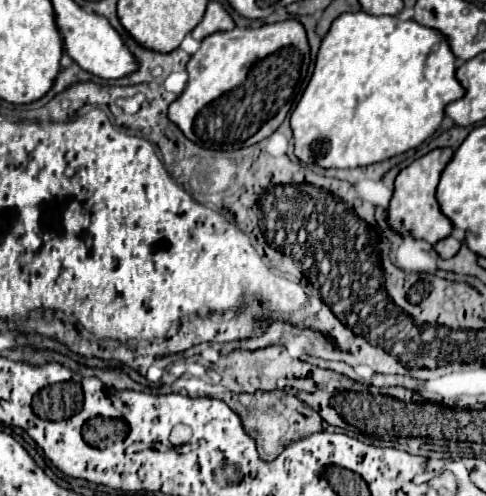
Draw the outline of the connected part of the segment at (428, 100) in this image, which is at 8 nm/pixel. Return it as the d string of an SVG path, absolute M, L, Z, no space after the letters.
M346 12L346 14L340 14L332 22L328 34L324 36L324 40L320 44L318 56L316 56L314 74L312 74L312 78L310 78L310 82L308 82L300 102L298 102L298 106L294 108L294 112L290 116L290 128L292 128L292 134L294 134L294 154L296 154L296 158L300 158L304 164L316 164L320 168L358 168L358 166L368 166L368 164L374 164L374 162L388 160L388 158L392 158L396 154L402 154L402 152L406 152L410 148L420 146L440 126L440 122L444 118L446 104L450 104L450 102L454 102L454 100L464 96L464 88L456 80L454 60L456 58L454 58L446 38L440 32L436 32L432 28L426 28L426 26L420 26L414 20L400 22L396 16L372 16L372 14L366 14L366 12Z

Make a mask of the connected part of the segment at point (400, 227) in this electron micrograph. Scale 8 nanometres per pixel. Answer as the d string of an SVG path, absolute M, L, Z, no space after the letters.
M436 148L422 158L414 160L410 166L400 170L394 182L394 196L390 200L386 220L400 236L412 236L418 240L426 240L430 244L436 244L438 240L450 236L452 222L440 212L440 206L436 202L436 186L440 180L440 174L444 166L450 162L454 150L452 148Z

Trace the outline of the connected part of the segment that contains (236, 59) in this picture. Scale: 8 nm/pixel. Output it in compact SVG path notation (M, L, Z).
M284 20L276 24L263 24L258 28L234 28L230 32L216 32L202 40L196 54L190 56L186 90L170 104L168 118L180 132L194 144L210 150L236 150L252 146L270 134L284 122L292 108L294 88L302 74L302 68L310 62L310 48L306 42L304 26L298 20Z

